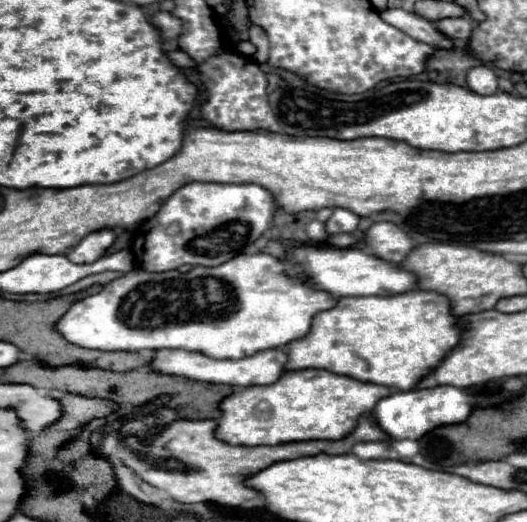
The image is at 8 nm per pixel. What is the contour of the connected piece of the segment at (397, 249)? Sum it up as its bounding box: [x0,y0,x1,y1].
[364,223,412,263]

